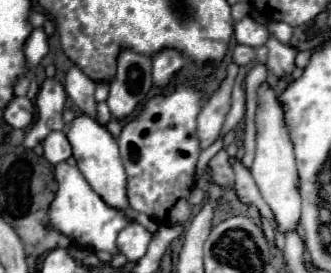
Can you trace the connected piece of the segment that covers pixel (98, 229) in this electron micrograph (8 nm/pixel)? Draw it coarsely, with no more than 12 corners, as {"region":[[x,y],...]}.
{"region":[[69,163],[55,165],[49,225],[81,247],[117,253],[129,223]]}

